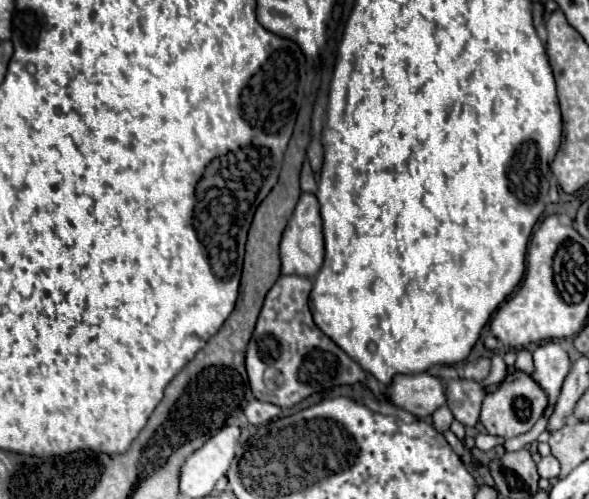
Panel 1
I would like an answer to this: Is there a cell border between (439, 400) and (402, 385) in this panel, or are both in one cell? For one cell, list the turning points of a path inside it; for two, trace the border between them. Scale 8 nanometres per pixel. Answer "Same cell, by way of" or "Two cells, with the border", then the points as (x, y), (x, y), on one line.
Same cell, by way of (428, 400)

